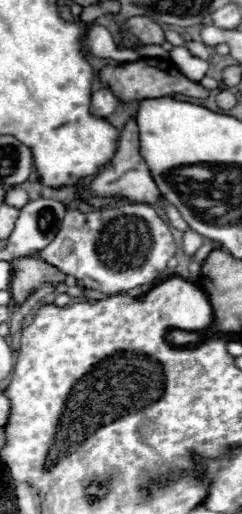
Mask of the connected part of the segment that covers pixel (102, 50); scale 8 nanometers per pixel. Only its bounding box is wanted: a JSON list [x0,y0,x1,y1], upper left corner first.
[84,26,140,62]

